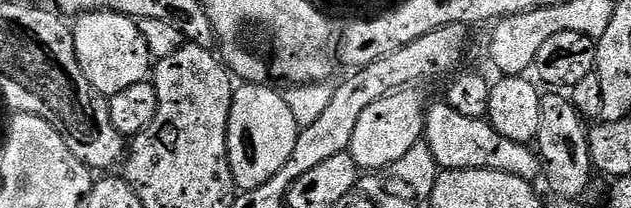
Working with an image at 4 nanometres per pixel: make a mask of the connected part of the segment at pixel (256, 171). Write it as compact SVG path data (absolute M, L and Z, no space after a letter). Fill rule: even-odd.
M242 84L233 94L229 112L229 162L238 190L254 189L267 183L267 179L291 159L298 132L295 118L276 88Z

